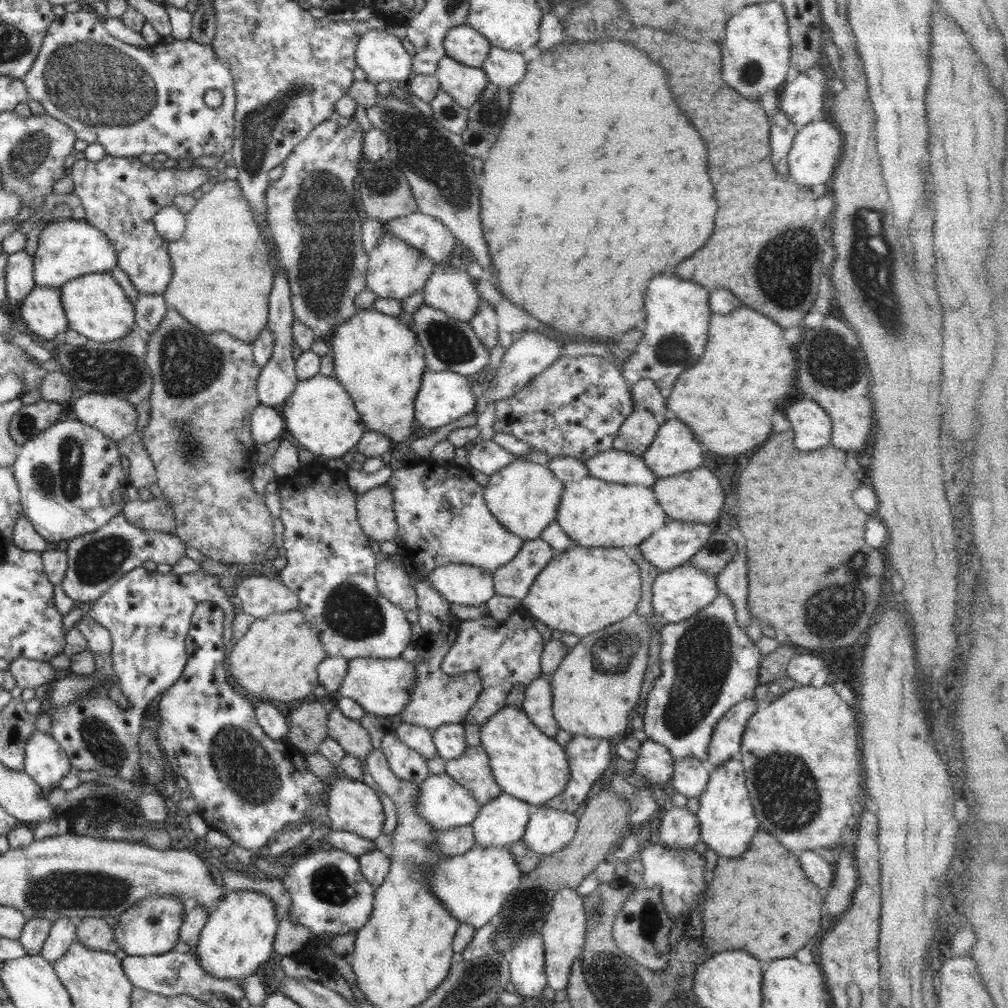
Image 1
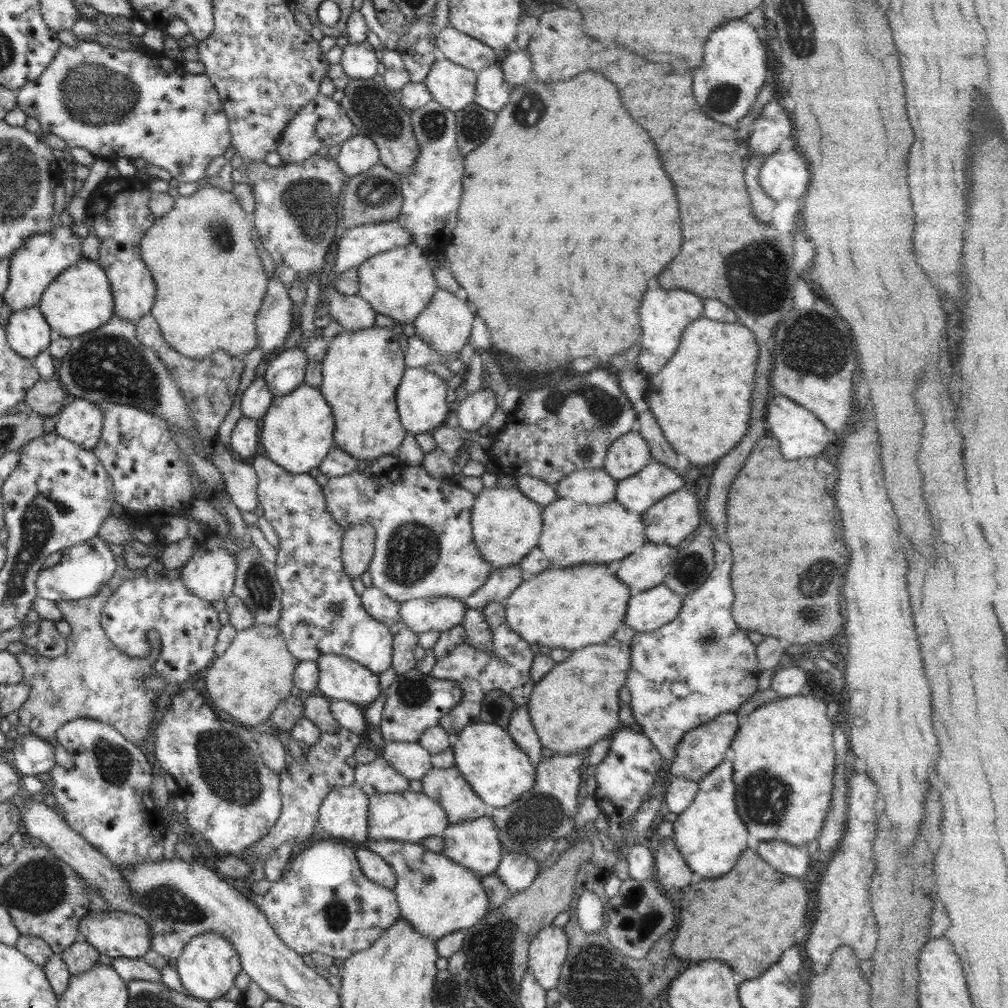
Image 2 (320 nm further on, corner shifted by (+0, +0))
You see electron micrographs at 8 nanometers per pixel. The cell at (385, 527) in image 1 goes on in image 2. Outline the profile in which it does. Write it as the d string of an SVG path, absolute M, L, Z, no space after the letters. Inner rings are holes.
M370 525L349 527L341 542L344 572L352 579L369 570L375 553L376 531Z

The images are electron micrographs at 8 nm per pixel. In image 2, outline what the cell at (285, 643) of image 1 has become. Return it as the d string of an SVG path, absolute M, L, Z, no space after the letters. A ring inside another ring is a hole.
M253 625L238 631L230 646L219 657L214 658L212 666L206 669L206 694L216 710L232 716L236 724L253 729L268 721L278 703L291 695L295 685L294 669L299 662L288 652L286 641L276 626Z

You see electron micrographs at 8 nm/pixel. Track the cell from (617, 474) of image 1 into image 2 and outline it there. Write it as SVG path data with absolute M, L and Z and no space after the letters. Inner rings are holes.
M604 468L580 470L566 476L556 484L559 498L569 498L574 502L601 505L615 498L619 482L614 481Z

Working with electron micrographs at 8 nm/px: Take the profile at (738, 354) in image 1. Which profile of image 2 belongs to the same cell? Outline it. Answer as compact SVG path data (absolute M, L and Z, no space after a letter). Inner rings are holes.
M700 317L686 325L680 344L672 358L656 373L649 375L645 400L664 438L678 454L684 454L691 465L707 465L728 454L746 434L750 422L748 392L752 392L758 360L756 336L744 325Z

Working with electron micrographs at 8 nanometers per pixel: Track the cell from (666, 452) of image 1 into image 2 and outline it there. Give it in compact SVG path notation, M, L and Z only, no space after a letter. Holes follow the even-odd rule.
M650 460L636 475L619 482L614 499L628 510L643 516L661 498L684 488L684 473Z

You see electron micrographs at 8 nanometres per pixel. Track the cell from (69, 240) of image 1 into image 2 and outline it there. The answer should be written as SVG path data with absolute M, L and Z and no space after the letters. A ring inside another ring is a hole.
M58 225L51 232L36 234L26 239L26 242L10 259L9 283L3 292L3 301L11 310L22 310L30 306L38 306L46 287L65 269L83 258L81 239L74 227Z

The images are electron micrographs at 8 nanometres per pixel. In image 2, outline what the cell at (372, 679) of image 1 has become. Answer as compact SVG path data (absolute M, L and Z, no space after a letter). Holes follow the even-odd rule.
M323 654L315 661L319 668L316 693L323 697L365 706L379 695L379 674L374 674L355 660Z

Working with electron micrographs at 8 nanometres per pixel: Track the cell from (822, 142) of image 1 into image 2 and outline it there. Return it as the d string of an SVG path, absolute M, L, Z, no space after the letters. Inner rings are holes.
M794 147L788 152L778 150L768 155L760 167L758 182L767 196L780 202L786 196L802 198L810 177L808 161Z

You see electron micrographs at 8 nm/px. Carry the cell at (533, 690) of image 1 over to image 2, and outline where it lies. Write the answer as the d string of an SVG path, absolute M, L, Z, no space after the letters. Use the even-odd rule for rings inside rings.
M527 705L518 706L512 711L507 732L525 753L534 765L537 765L542 754L542 745L530 720Z

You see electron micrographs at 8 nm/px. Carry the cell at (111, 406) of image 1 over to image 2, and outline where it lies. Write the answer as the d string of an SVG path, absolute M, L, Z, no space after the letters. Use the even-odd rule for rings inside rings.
M70 398L55 416L55 432L92 451L102 434L103 414L98 405Z

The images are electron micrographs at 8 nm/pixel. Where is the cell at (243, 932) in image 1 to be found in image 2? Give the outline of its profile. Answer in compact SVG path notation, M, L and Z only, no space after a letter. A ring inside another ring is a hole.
M204 933L194 936L186 946L180 957L172 962L185 993L197 1000L214 1001L224 997L228 990L235 986L236 976L242 970L240 954L236 953L234 945L224 939L220 933Z

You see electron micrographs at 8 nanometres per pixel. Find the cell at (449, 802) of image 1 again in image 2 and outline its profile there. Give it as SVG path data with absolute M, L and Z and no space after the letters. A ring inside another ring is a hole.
M406 789L398 793L376 793L368 796L368 798L367 838L369 840L420 843L422 839L429 836L441 837L448 826L447 814L444 812L444 809L439 806L437 800L428 798L423 792L409 791Z

